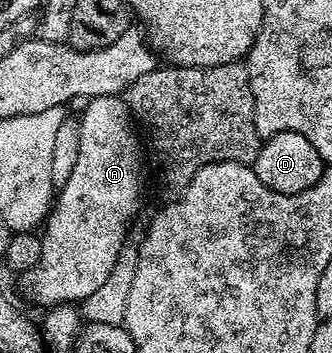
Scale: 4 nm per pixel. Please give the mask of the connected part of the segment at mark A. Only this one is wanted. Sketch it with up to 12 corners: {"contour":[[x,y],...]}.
{"contour":[[90,99],[67,189],[67,254],[22,275],[43,308],[109,279],[141,209],[130,106]]}

